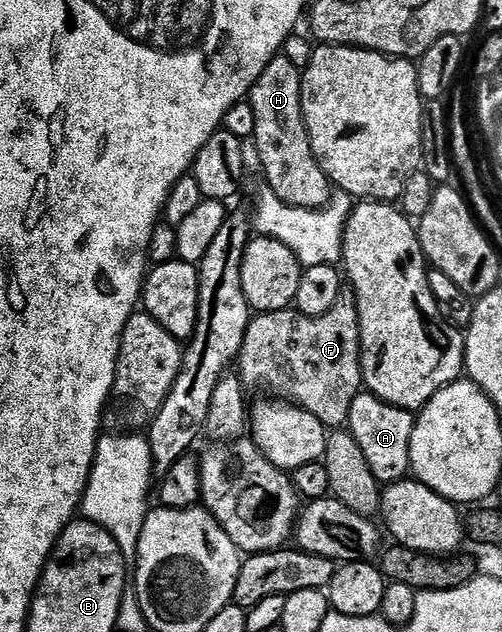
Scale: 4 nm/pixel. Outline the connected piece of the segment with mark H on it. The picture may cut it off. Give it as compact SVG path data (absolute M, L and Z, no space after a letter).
M276 56L268 64L249 95L251 114L255 117L255 150L259 153L259 162L263 165L264 176L267 177L265 186L268 191L293 209L322 210L331 200L333 187L327 181L323 169L319 167L311 151L311 141L303 119L303 80L300 67L295 67L289 59L283 57Z

